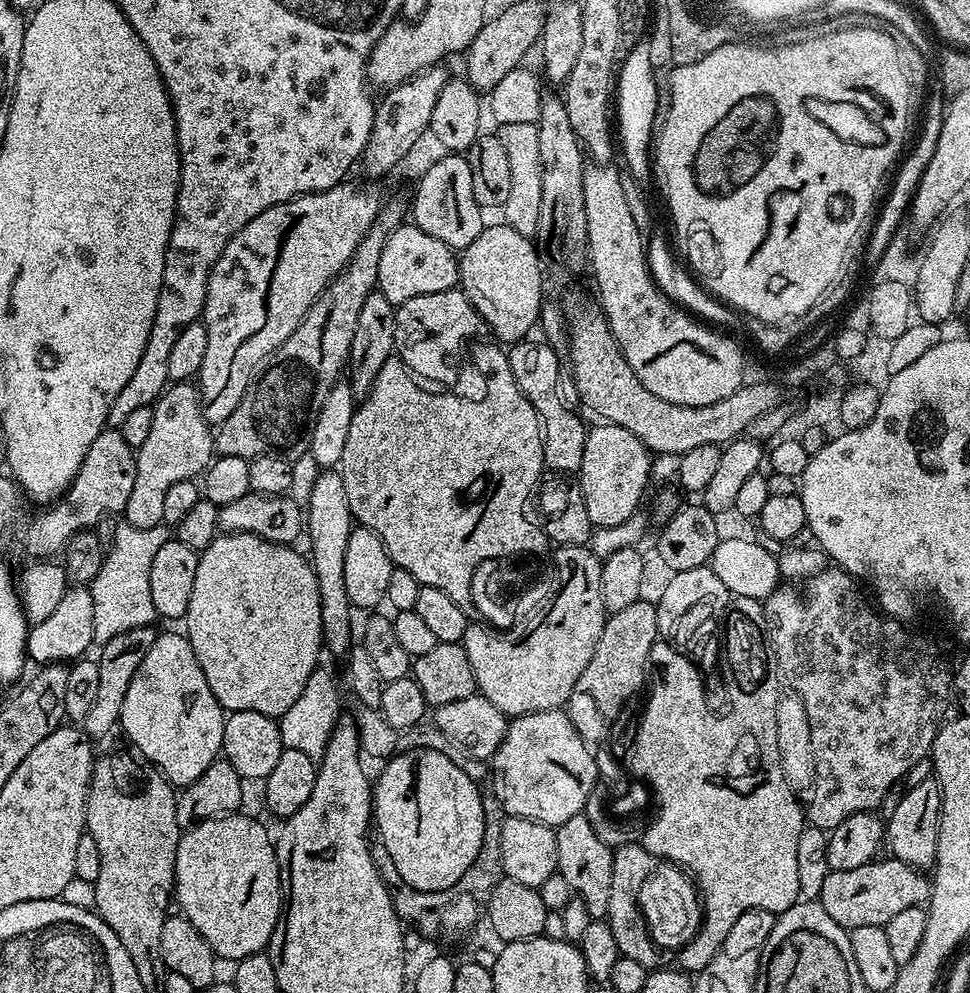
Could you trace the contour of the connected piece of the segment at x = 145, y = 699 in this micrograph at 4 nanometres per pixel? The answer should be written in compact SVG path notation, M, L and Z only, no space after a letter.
M161 631L154 646L146 650L142 666L138 666L134 678L130 678L130 690L126 690L126 702L122 702L118 728L121 733L124 731L125 738L133 744L131 747L153 764L170 783L187 786L194 783L221 755L226 712L225 709L216 712L217 704L206 682L206 674L202 674L202 666L198 666L198 658L194 658L194 650L187 635Z

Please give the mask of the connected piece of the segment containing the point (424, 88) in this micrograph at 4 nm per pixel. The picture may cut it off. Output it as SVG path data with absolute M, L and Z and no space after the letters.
M444 66L427 68L396 88L387 89L384 96L379 97L374 114L374 126L370 130L370 138L364 147L362 168L372 176L384 176L392 172L412 151L416 143L428 132L430 114L434 111L434 102L438 102L438 94L442 94L442 86L446 86L450 73Z

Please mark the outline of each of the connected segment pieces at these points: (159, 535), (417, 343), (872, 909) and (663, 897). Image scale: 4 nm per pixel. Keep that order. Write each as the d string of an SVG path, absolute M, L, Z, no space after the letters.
M120 522L115 528L112 544L107 547L102 566L90 583L94 600L92 641L95 645L103 646L127 630L147 628L155 623L157 614L150 591L150 569L155 555L169 539L169 527L164 524L146 528Z
M456 288L410 298L410 302L397 307L396 322L396 352L399 359L403 360L409 373L415 374L421 381L437 380L440 384L448 384L455 378L460 355L463 352L465 355L469 345L479 337L476 335L480 328L482 332L479 314L463 292Z
M895 858L880 859L873 859L872 863L852 870L829 871L822 883L818 903L824 907L826 914L830 914L830 918L834 918L834 922L838 922L838 926L849 930L858 926L883 928L901 910L923 905L929 899L930 880L923 871L906 866Z
M668 862L658 864L642 884L640 908L643 910L653 942L660 948L670 950L678 950L688 944L696 935L703 919L695 883L682 868Z

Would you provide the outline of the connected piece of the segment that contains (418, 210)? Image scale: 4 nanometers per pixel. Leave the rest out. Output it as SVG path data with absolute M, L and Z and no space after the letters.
M444 154L420 176L416 193L410 196L410 220L417 228L426 230L430 238L446 242L453 250L462 250L478 238L486 226L485 213L474 198L474 178L470 178L467 155Z

